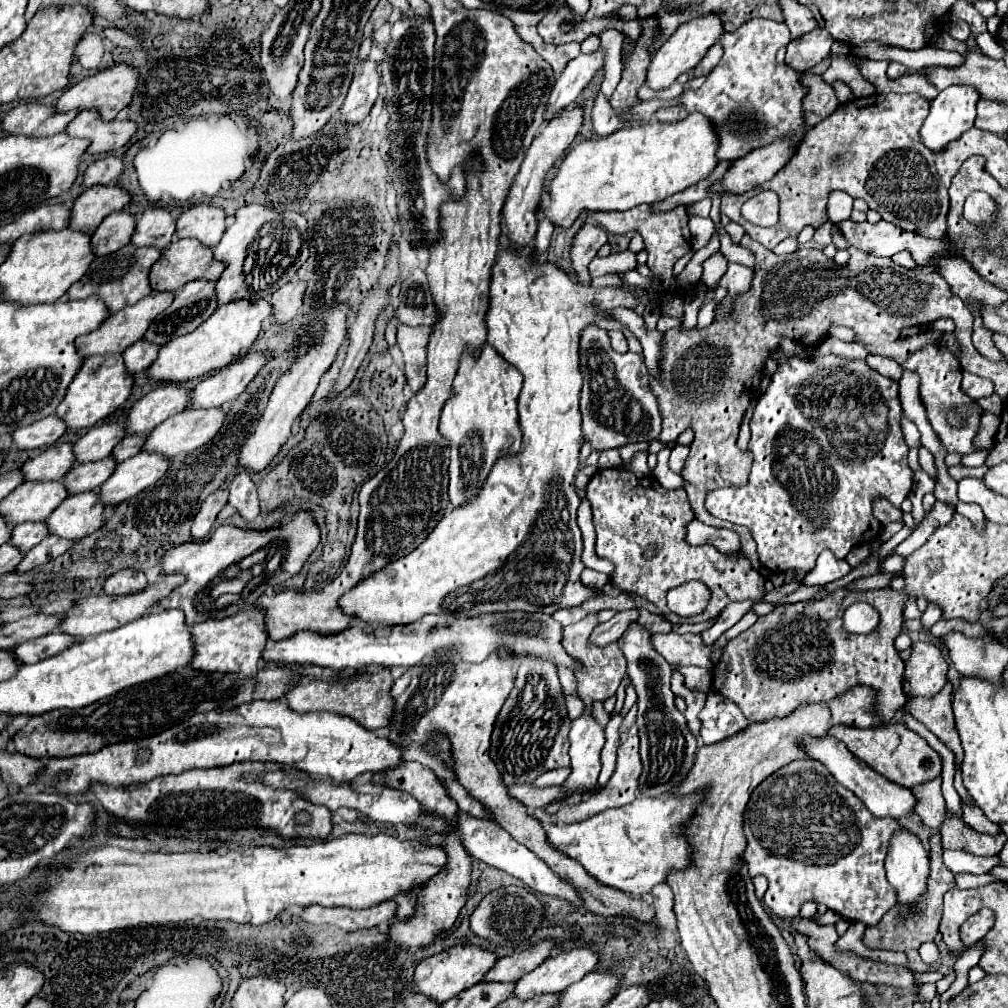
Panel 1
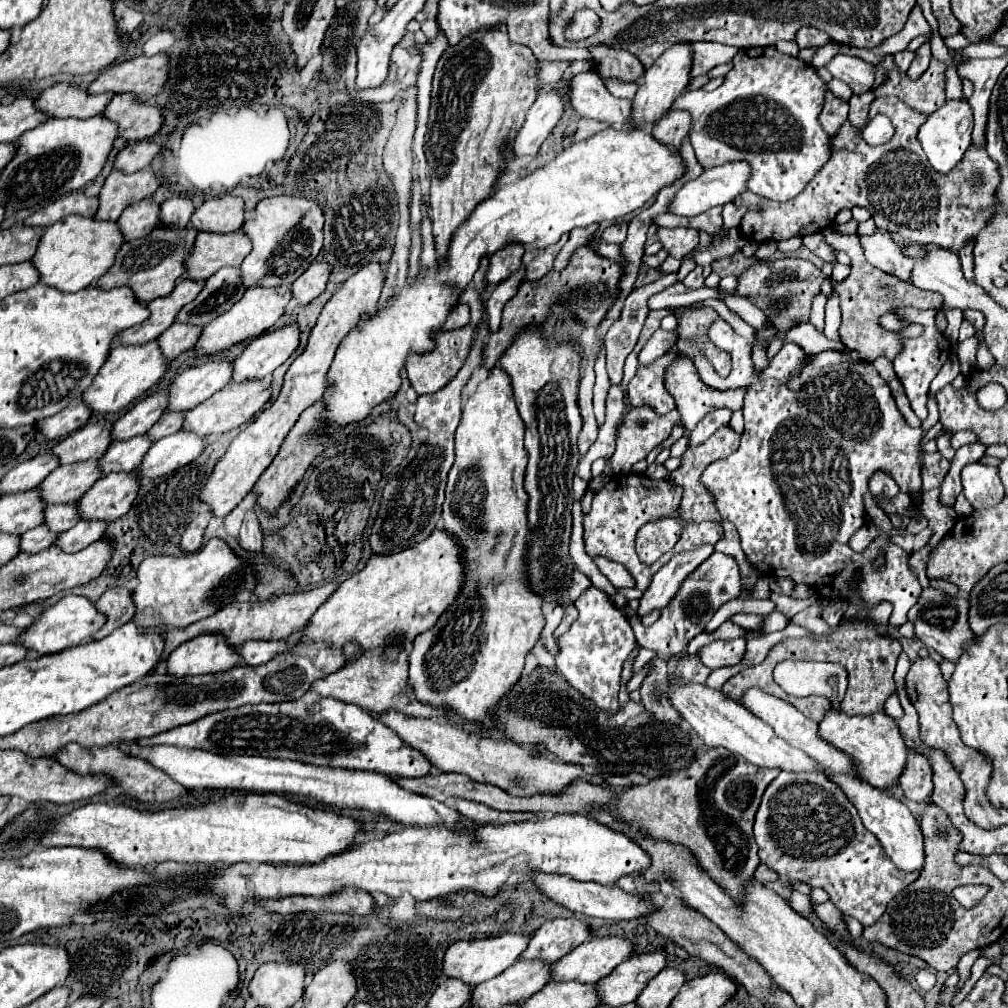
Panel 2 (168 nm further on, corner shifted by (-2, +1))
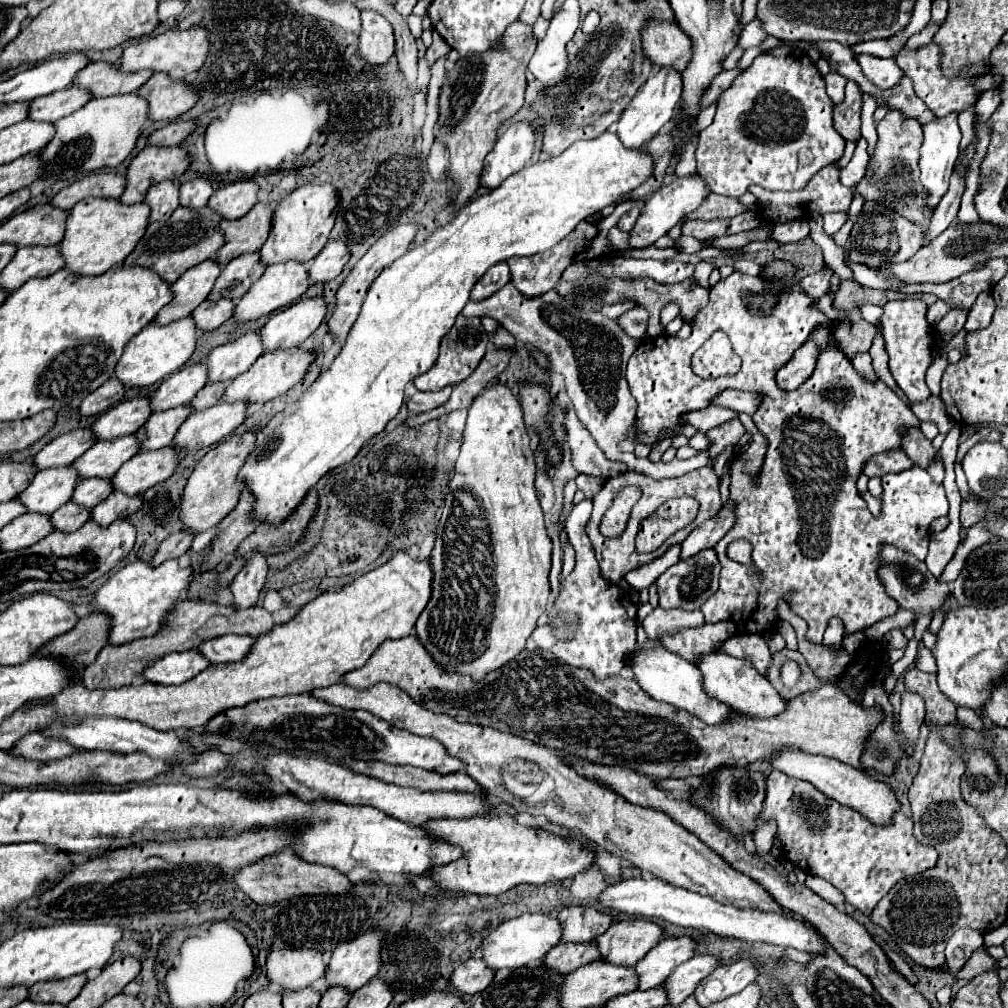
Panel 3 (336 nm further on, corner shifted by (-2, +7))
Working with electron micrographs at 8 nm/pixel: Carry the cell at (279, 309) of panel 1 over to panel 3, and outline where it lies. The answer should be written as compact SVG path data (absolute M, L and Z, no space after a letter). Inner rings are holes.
M329 241L309 267L311 283L327 283L335 279L343 271L347 261L349 261L347 245L343 245L341 241Z

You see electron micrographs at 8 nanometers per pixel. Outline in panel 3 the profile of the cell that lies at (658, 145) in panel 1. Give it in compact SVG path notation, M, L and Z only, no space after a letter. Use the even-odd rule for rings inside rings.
M605 131L595 139L577 141L561 155L541 159L515 175L509 175L497 189L475 197L449 225L437 227L421 245L415 245L409 253L391 263L367 289L361 313L331 367L301 395L295 413L283 419L277 427L271 427L267 435L259 437L255 451L243 465L239 475L257 499L255 517L265 523L281 523L281 519L287 519L287 515L291 515L291 511L301 503L303 495L329 469L351 461L365 441L383 431L385 423L397 415L403 403L405 385L431 369L439 357L441 337L451 329L457 315L469 301L475 281L493 263L551 249L583 219L599 213L611 203L623 201L633 189L643 185L651 177L653 167L655 161L643 147L629 149L611 131Z

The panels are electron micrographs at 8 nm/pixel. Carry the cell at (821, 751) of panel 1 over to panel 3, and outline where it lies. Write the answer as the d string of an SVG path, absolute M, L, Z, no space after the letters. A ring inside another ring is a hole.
M711 653L711 655L705 655L697 667L703 673L703 685L707 687L707 693L711 697L715 697L735 709L741 709L743 713L747 713L751 717L769 719L769 717L781 715L787 709L787 699L783 699L771 687L771 683L743 659L727 657L725 653Z

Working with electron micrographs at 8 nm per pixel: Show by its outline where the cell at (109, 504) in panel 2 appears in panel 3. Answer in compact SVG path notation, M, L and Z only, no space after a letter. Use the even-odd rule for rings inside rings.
M163 447L159 451L145 451L135 457L131 457L119 471L109 479L113 485L113 491L121 491L125 495L139 495L147 491L147 487L153 487L155 483L161 483L175 471L179 463L179 453L171 447Z

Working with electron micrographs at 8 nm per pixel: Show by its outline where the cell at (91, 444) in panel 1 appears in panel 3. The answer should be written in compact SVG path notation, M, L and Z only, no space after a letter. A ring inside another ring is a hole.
M201 363L175 371L149 395L151 413L185 405L189 399L193 399L195 391L199 391L205 383L207 383L207 373Z

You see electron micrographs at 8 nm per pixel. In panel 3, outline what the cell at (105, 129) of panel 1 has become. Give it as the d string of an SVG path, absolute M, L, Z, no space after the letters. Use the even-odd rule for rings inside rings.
M153 73L135 95L147 99L151 121L173 121L195 105L195 91L187 83L167 79L167 75Z

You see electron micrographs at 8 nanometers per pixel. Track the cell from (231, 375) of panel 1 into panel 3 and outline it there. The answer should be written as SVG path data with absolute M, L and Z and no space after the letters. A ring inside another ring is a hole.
M301 299L291 307L271 315L271 319L259 331L265 351L299 347L325 319L323 299Z

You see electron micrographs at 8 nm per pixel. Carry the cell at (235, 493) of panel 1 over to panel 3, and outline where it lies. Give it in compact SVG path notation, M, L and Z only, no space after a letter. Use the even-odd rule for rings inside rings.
M253 549L245 567L231 583L231 593L235 597L233 605L253 607L259 599L259 591L263 589L265 575L267 575L267 557L259 549Z

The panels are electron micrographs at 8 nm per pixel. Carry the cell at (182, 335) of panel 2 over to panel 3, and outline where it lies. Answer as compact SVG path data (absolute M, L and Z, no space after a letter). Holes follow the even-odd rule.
M221 299L219 303L211 303L211 301L203 301L193 313L191 319L195 321L197 329L201 331L213 331L217 329L221 323L225 323L231 317L235 303L229 299Z

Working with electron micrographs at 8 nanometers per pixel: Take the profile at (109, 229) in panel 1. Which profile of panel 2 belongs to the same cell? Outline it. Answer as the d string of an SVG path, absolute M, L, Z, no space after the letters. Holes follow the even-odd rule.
M151 197L137 201L121 213L117 223L125 235L125 241L141 239L159 225L159 203Z

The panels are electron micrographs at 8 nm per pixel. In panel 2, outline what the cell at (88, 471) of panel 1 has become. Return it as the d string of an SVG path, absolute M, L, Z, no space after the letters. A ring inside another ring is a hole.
M137 435L127 441L115 441L107 449L107 453L99 459L99 463L105 475L121 473L121 471L135 471L139 469L149 447L151 447L151 439L147 435Z

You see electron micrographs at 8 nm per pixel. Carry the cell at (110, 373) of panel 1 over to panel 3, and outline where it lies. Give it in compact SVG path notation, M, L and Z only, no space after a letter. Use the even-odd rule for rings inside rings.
M185 317L169 325L147 325L141 333L137 333L131 343L125 345L123 355L113 371L113 377L123 383L125 389L131 387L151 387L153 383L169 377L175 373L183 363L187 363L195 351L195 341L197 341L197 327L193 319Z

